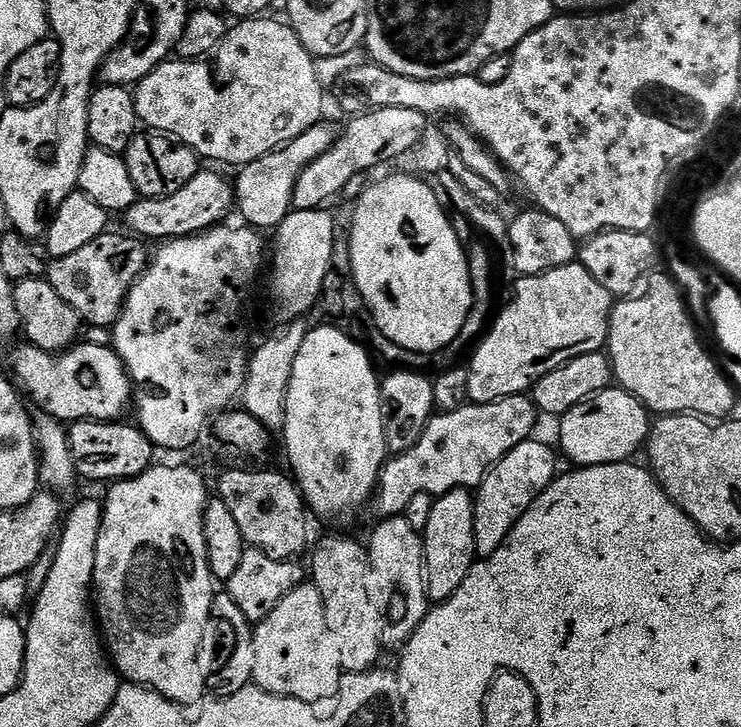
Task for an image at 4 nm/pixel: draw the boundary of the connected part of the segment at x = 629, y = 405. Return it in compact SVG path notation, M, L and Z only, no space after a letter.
M613 386L571 408L566 415L559 417L558 424L559 451L563 455L565 452L573 460L573 465L589 468L631 461L635 457L632 455L648 443L650 413L644 403L631 396L625 388Z

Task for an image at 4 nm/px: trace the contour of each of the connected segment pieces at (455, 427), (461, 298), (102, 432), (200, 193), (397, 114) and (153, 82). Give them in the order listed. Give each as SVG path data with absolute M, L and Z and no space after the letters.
M527 395L502 398L493 404L467 403L464 407L453 412L441 412L433 415L426 426L422 438L418 438L418 446L410 450L393 455L380 471L380 482L374 493L374 505L381 513L381 517L405 515L407 507L418 494L428 494L433 498L444 496L456 488L475 490L479 488L488 471L497 464L514 446L529 439L536 428L538 413L535 404Z
M392 176L386 181L377 179L374 184L369 183L364 191L360 193L355 201L356 213L352 216L352 233L346 236L346 241L350 246L352 258L352 280L356 283L357 290L364 300L364 307L367 315L372 315L375 331L381 332L387 340L402 346L407 352L417 352L419 354L439 354L457 343L460 339L460 332L466 326L469 314L472 313L474 303L474 293L472 291L472 279L470 278L470 266L468 265L468 252L466 244L460 241L460 236L456 233L456 228L452 225L453 217L446 211L437 189L427 184L427 179L417 176Z
M78 420L68 428L70 454L74 454L77 477L88 480L129 480L153 467L158 449L135 423L111 420Z
M202 170L178 194L170 194L166 198L153 200L137 199L134 206L123 213L122 220L133 237L143 238L145 241L167 242L180 240L183 236L195 236L208 229L217 227L228 216L228 211L234 208L234 184L231 179L219 176L216 172Z
M384 107L382 110L361 113L348 123L350 124L346 135L343 133L337 139L335 146L322 157L315 159L299 176L292 199L293 207L297 211L327 205L326 202L336 195L339 197L345 186L356 176L365 175L368 170L377 169L382 162L412 149L424 136L430 120L418 110Z
M253 18L250 20L240 20L233 23L228 29L227 36L224 37L220 47L216 49L211 59L203 60L181 60L179 58L169 58L163 64L154 69L146 78L142 78L139 84L135 85L134 95L136 98L136 114L139 123L145 129L161 133L169 138L175 138L179 143L190 146L196 151L197 156L208 160L221 160L224 164L236 164L243 166L262 158L266 154L275 152L278 148L283 148L291 140L296 140L310 126L321 123L324 112L324 95L326 89L319 82L318 70L316 69L317 61L302 46L298 34L293 30L291 24L280 20L268 20L269 18Z

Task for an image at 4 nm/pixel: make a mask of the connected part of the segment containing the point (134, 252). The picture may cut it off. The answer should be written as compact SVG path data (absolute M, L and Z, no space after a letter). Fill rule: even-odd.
M109 230L94 238L94 242L82 246L82 250L66 254L66 258L52 260L47 265L48 284L58 290L58 298L69 304L85 325L111 329L124 309L128 292L150 263L150 252L143 248L145 245L131 235L123 235L119 236L115 230Z

